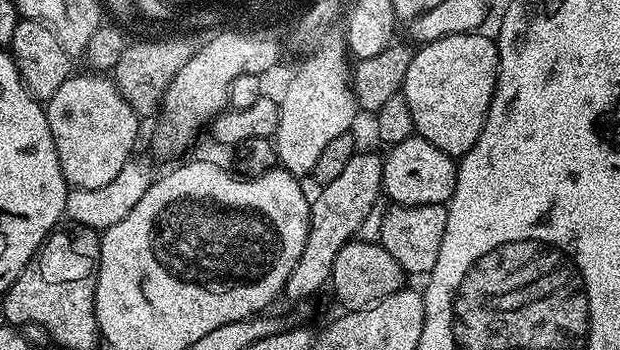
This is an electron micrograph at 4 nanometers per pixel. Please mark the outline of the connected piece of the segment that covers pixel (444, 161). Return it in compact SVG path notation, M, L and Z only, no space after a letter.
M417 133L408 136L404 141L393 144L387 151L390 152L385 152L382 160L382 189L385 198L391 199L389 201L391 204L400 207L449 204L456 189L456 177L458 176L458 163L455 156L444 153L444 149L436 149L436 145L432 145L432 141L422 138Z

